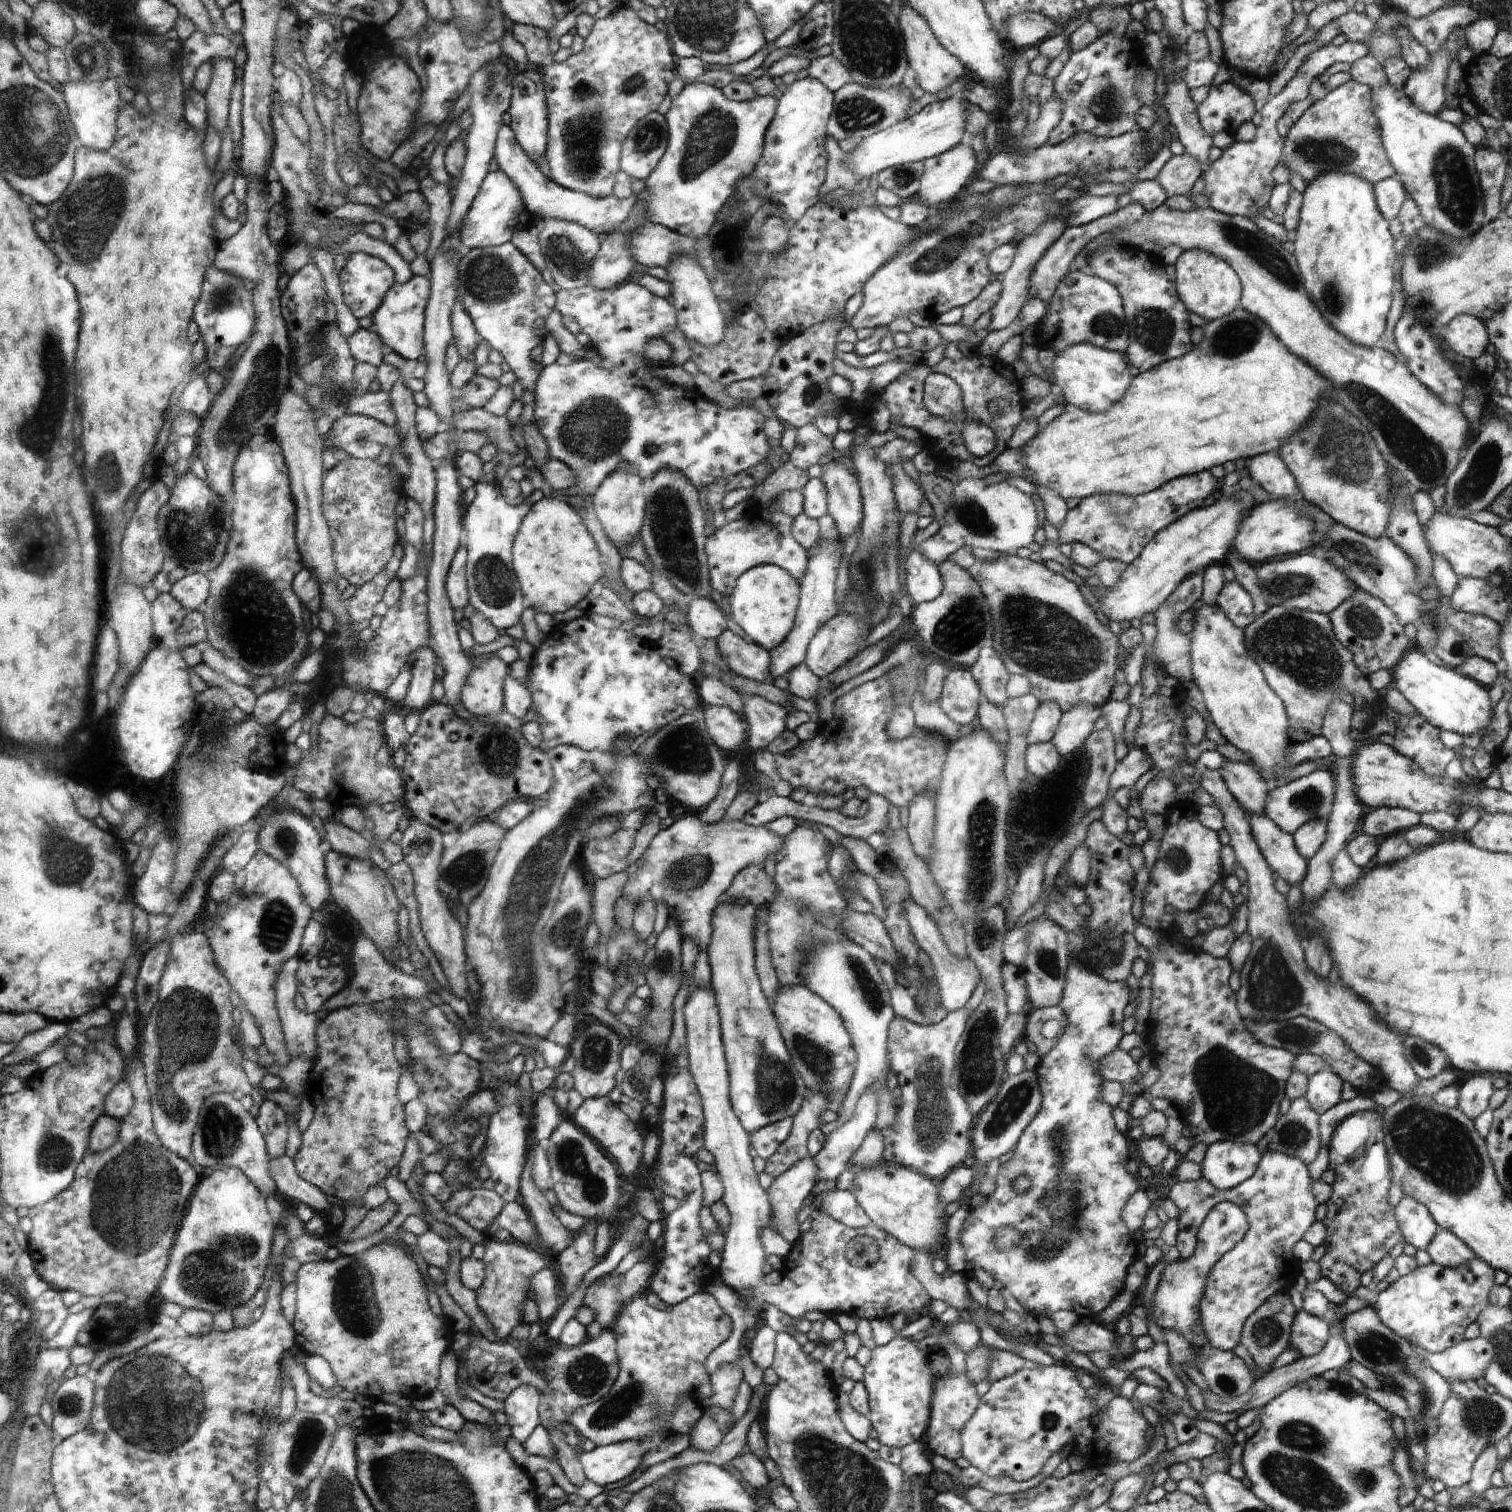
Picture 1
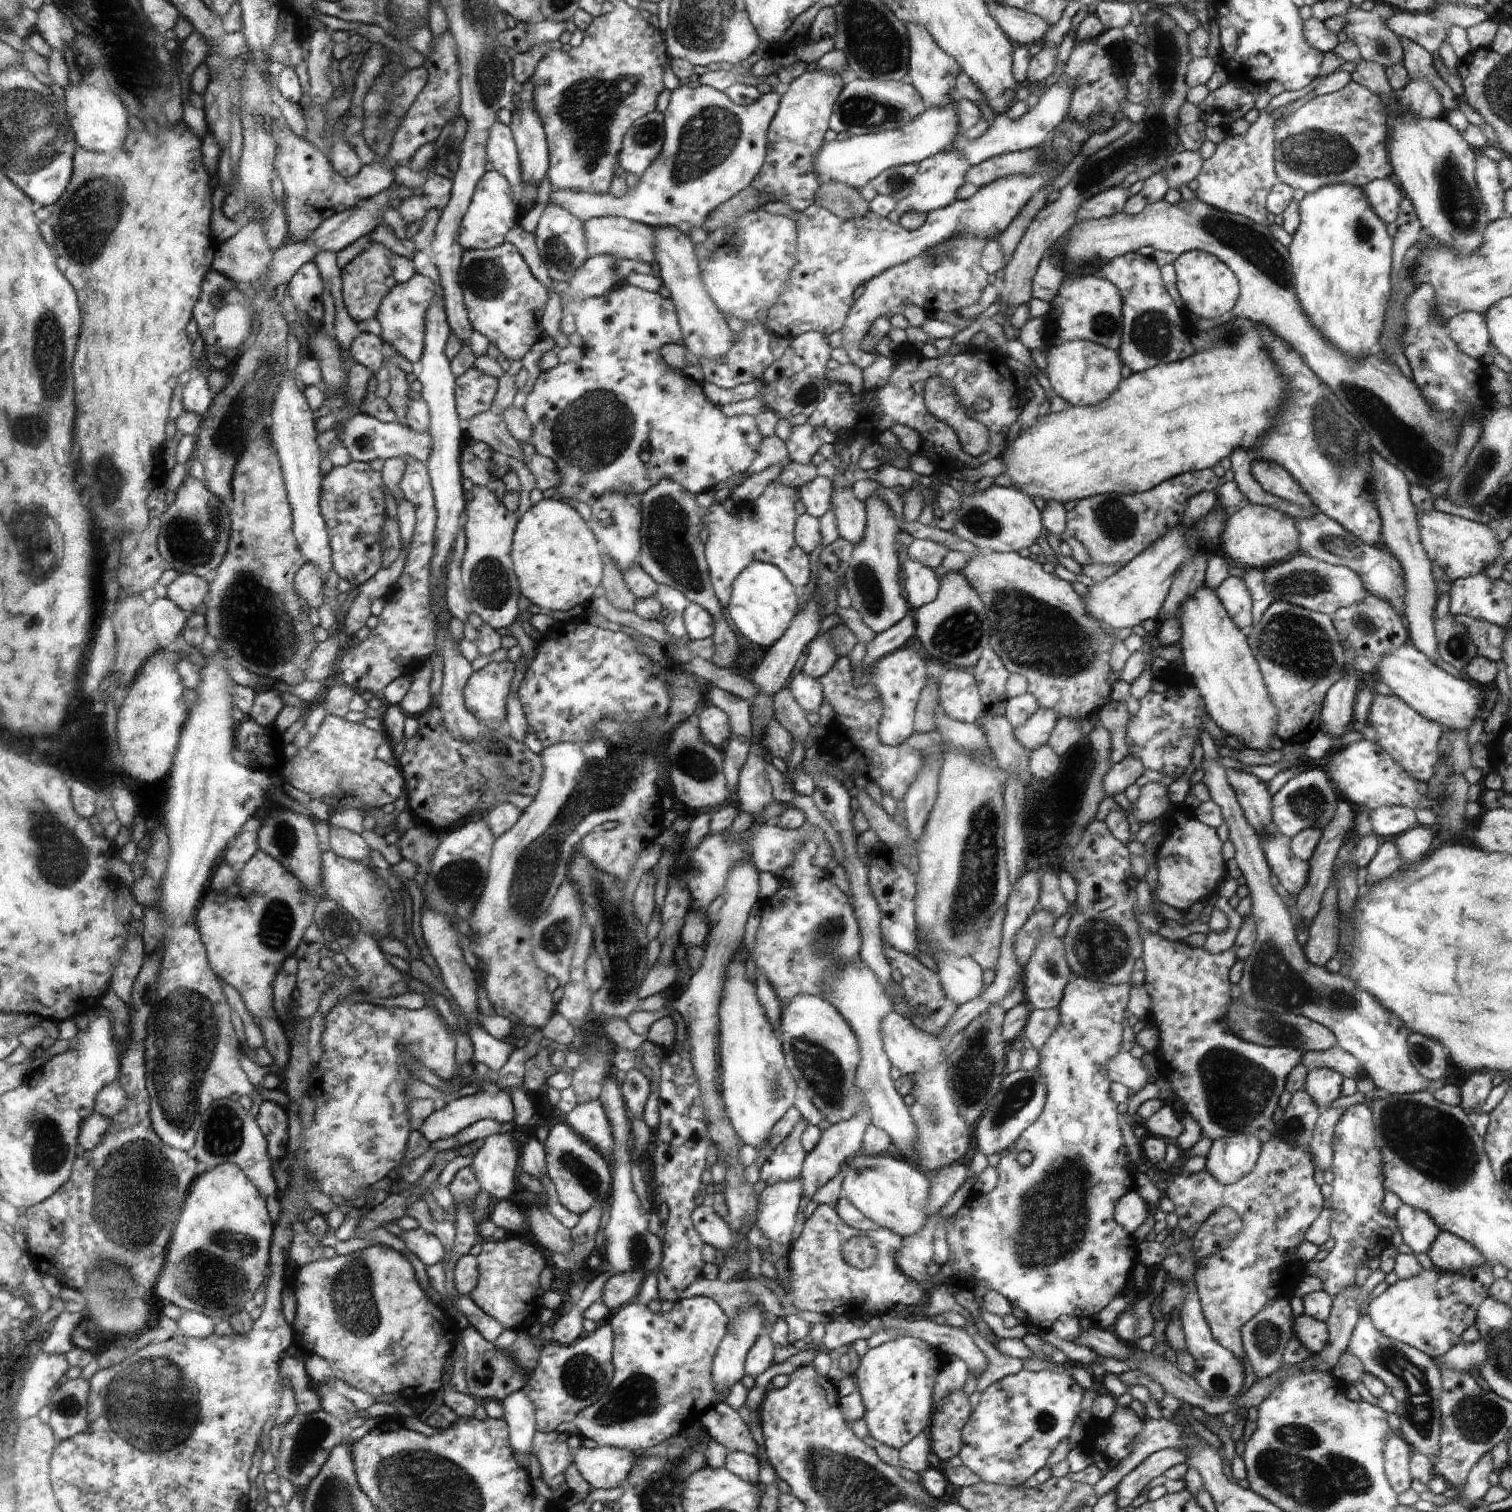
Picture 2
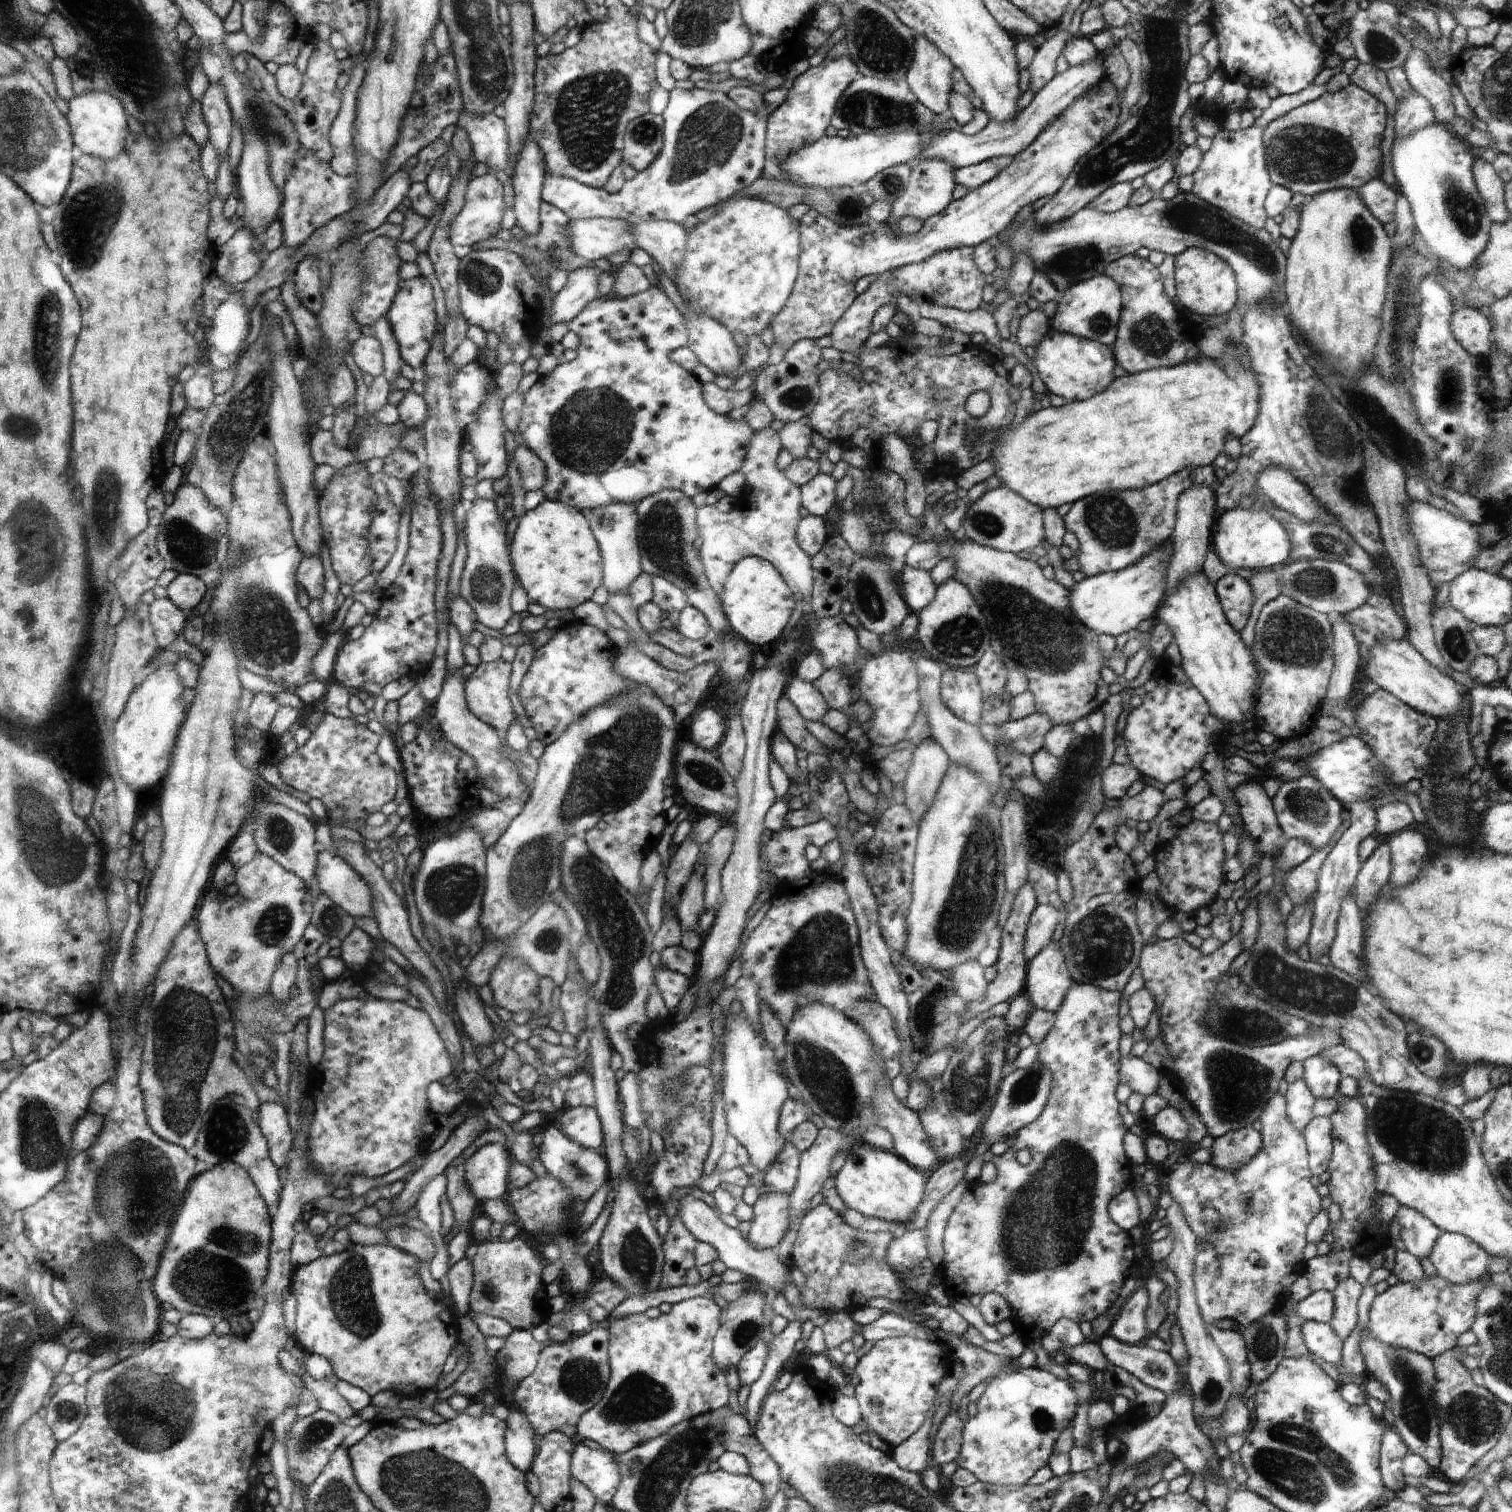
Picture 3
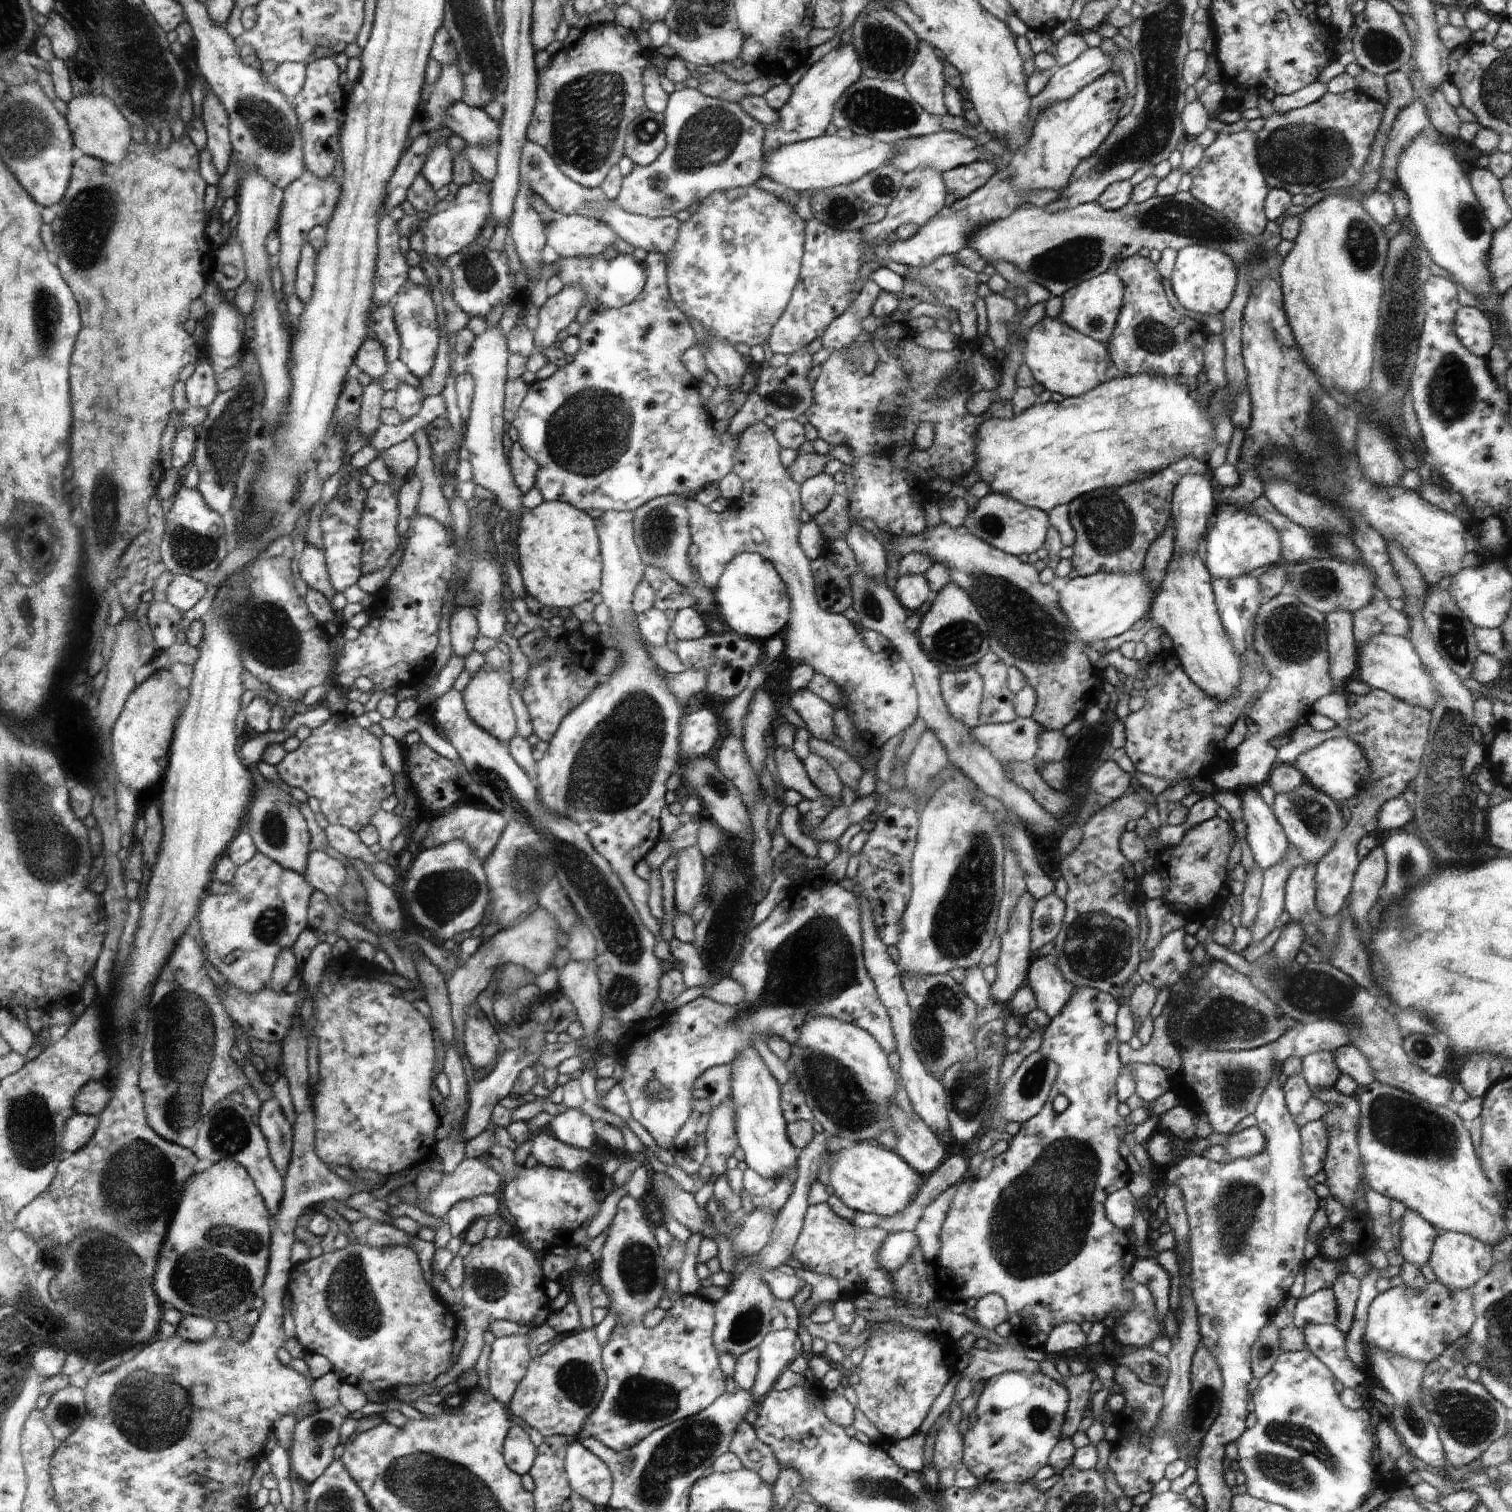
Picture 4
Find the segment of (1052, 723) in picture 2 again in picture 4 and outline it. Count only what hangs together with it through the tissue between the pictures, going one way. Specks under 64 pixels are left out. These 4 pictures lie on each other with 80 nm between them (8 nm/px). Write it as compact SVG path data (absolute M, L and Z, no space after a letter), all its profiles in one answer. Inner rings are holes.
M1016 717L1009 723L988 723L971 730L971 737L993 752L1003 766L1034 759L1039 749L1043 726L1035 718Z

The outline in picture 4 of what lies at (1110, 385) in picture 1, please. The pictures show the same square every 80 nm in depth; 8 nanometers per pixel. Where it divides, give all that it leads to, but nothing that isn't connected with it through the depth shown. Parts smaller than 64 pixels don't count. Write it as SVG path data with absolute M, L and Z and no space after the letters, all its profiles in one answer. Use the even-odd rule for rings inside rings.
M1046 316L1031 328L1025 340L1024 363L1045 390L1059 392L1065 397L1077 397L1106 382L1106 370L1111 362L1107 345L1065 325L1059 318Z

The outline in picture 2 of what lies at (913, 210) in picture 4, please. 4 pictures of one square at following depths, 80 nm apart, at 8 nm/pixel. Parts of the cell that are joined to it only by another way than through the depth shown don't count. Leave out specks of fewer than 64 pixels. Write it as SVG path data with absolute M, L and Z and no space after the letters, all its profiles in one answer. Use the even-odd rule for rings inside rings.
M950 149L924 159L917 164L917 167L918 170L913 178L912 192L896 203L895 208L900 214L910 209L928 214L930 211L948 206L956 199L956 190L966 183L965 176L971 164L965 161L956 149Z

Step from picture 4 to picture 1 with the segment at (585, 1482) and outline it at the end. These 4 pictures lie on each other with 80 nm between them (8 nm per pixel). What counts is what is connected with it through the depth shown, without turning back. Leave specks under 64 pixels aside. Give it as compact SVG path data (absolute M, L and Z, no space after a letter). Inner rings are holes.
M706 1291L665 1311L649 1305L644 1294L624 1304L612 1328L618 1341L618 1380L606 1397L576 1409L569 1418L578 1434L597 1446L591 1452L580 1451L585 1478L604 1486L634 1473L644 1454L658 1448L672 1432L669 1418L680 1394L689 1394L702 1407L707 1404L714 1387L704 1363L732 1330L730 1317L722 1309Z

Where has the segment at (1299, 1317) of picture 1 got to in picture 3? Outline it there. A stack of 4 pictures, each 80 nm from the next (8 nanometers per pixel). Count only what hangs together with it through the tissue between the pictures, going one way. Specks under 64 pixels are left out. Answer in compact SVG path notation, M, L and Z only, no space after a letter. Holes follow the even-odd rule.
M1304 1321L1301 1332L1308 1350L1336 1367L1339 1371L1342 1342L1328 1323Z

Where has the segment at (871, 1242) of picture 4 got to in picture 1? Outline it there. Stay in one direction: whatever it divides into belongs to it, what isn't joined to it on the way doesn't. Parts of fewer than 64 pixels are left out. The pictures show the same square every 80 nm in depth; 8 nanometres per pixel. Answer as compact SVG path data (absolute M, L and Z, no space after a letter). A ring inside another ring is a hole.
M826 1211L818 1213L812 1218L808 1233L793 1243L785 1256L781 1283L760 1283L751 1289L750 1295L741 1295L724 1284L719 1287L712 1284L702 1290L719 1302L732 1323L730 1336L706 1358L704 1367L710 1376L720 1364L734 1362L741 1357L740 1347L746 1328L756 1324L755 1310L760 1310L764 1303L774 1305L793 1319L808 1311L818 1311L826 1316L840 1312L855 1318L890 1320L896 1314L911 1317L930 1302L927 1289L922 1290L923 1283L918 1282L912 1270L915 1251L911 1247L872 1222L864 1228L855 1229L844 1226Z

